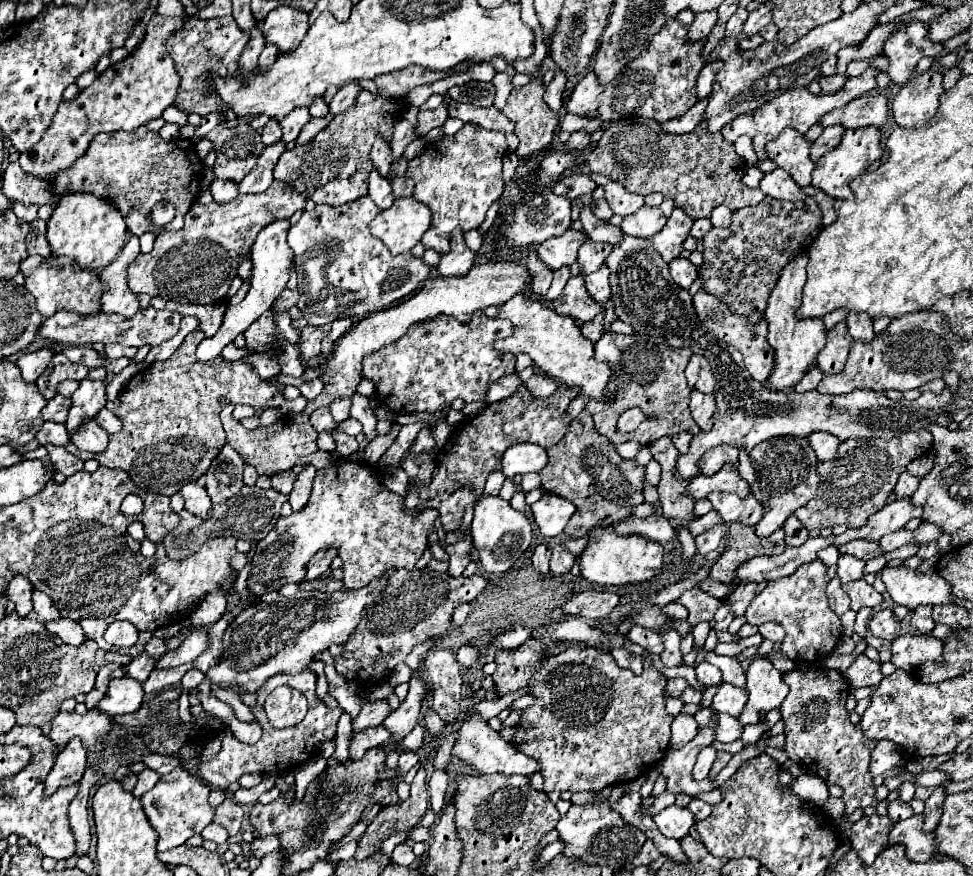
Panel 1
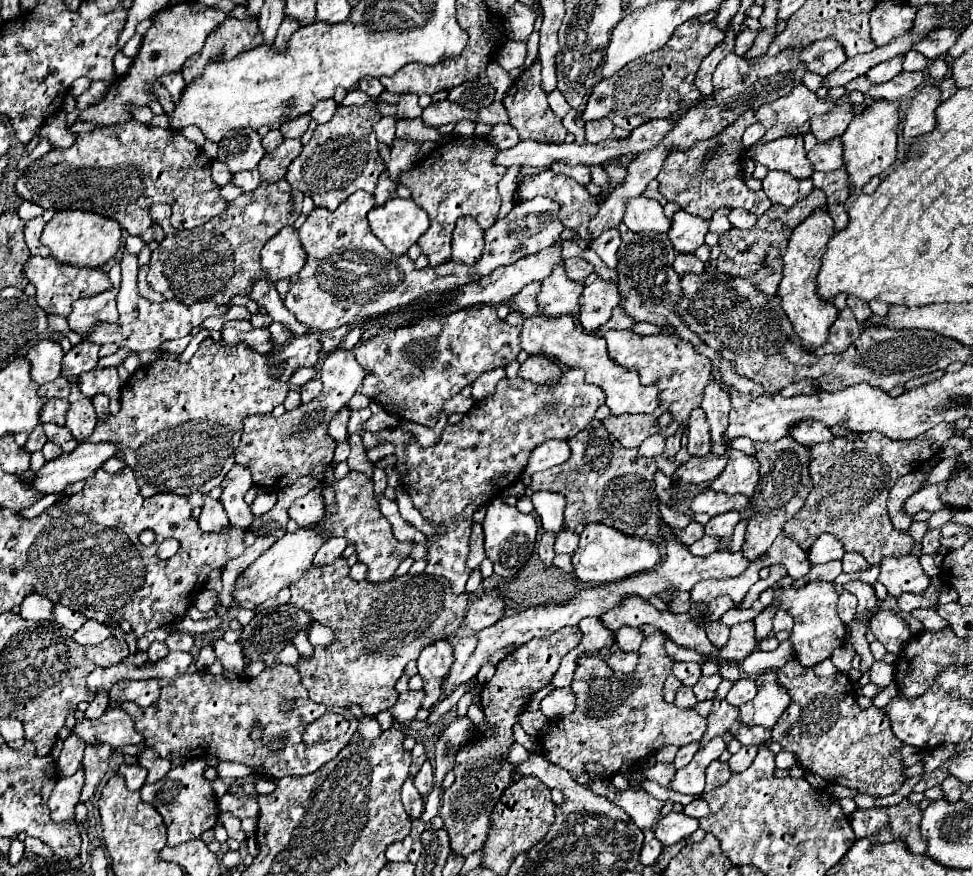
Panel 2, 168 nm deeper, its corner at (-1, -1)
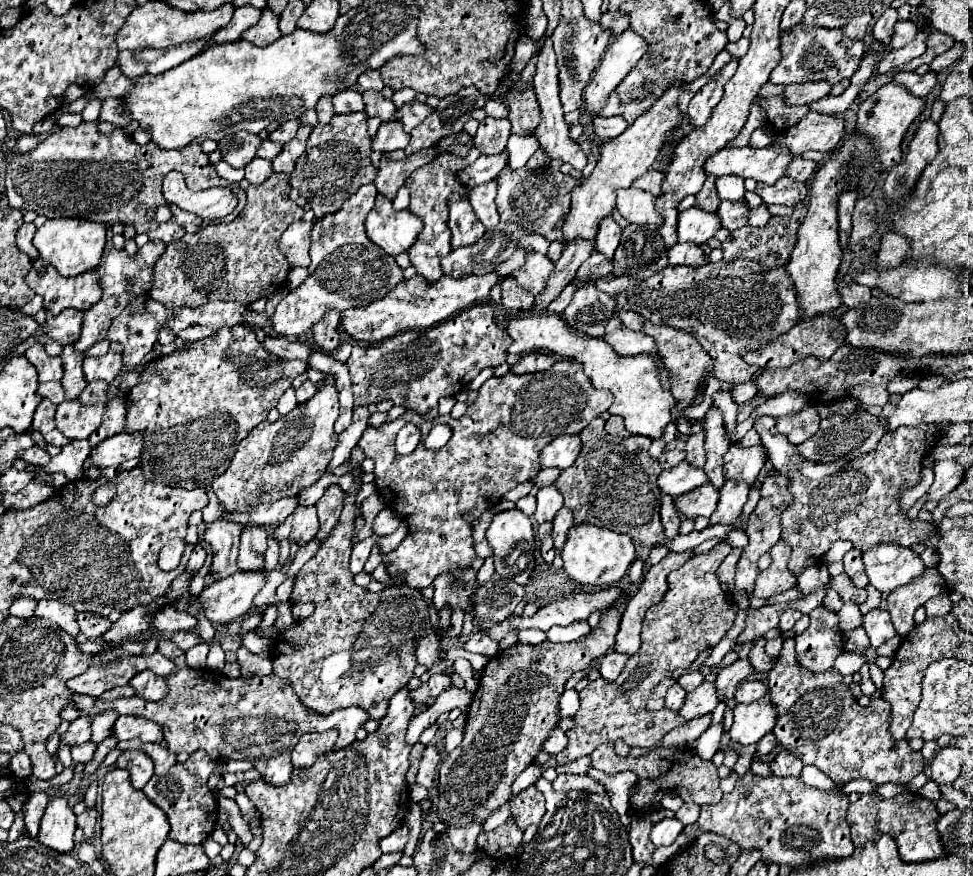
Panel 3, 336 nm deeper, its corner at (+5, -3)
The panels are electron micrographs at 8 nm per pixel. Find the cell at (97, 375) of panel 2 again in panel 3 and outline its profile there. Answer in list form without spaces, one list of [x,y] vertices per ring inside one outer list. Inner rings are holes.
[[[109,351],[105,357],[85,357],[85,361],[83,361],[85,381],[91,383],[91,381],[103,379],[107,383],[113,383],[117,379],[121,367],[123,367],[121,355],[113,353],[113,351]]]

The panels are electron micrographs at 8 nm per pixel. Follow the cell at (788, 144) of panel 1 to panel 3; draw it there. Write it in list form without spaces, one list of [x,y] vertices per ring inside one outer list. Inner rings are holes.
[[[771,143],[761,149],[725,147],[709,157],[709,161],[705,163],[705,171],[715,177],[741,175],[743,179],[751,177],[755,181],[773,185],[779,177],[785,175],[791,161],[791,151],[787,151],[779,143]]]

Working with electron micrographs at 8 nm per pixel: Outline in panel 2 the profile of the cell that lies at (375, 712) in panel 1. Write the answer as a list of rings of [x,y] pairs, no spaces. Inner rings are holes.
[[[405,691],[399,695],[395,707],[391,707],[391,715],[395,721],[403,721],[403,723],[411,723],[417,715],[417,711],[421,709],[421,703],[423,703],[423,697],[425,697],[425,691]]]

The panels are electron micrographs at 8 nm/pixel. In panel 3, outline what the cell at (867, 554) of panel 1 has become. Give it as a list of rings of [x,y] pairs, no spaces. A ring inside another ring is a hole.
[[[759,417],[755,421],[755,429],[761,435],[761,441],[769,453],[769,461],[777,471],[789,477],[791,481],[791,491],[793,491],[793,503],[781,513],[781,525],[783,525],[783,535],[781,541],[785,541],[791,547],[791,557],[789,557],[789,571],[793,575],[801,573],[805,567],[819,563],[819,557],[829,549],[829,545],[837,539],[851,541],[861,553],[869,551],[869,547],[879,545],[879,543],[897,543],[901,547],[913,547],[917,543],[923,543],[927,535],[933,531],[931,523],[923,521],[905,521],[897,513],[897,491],[899,487],[905,485],[915,485],[921,473],[921,459],[929,455],[933,449],[937,435],[941,433],[941,425],[921,425],[921,427],[899,427],[897,433],[889,435],[885,433],[877,445],[875,451],[865,453],[849,463],[817,463],[817,461],[807,461],[797,453],[797,447],[789,443],[781,433],[775,429],[773,417]]]

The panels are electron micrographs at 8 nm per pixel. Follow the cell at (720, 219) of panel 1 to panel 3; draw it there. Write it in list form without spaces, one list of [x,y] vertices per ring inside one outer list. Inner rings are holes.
[[[759,205],[759,207],[755,207],[755,209],[749,209],[749,215],[747,215],[747,219],[749,219],[749,225],[751,227],[763,227],[767,221],[769,221],[769,211],[767,211],[767,205]]]

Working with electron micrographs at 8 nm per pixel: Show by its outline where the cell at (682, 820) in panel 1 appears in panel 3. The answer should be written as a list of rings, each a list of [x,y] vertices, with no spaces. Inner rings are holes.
[[[663,819],[657,825],[653,825],[651,829],[651,841],[655,847],[661,845],[673,845],[673,841],[677,839],[677,835],[683,831],[683,823],[673,819]]]

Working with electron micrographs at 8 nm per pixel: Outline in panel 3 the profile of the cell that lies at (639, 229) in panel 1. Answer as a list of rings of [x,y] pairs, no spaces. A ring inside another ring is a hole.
[[[619,189],[617,191],[617,211],[635,225],[663,225],[663,217],[655,211],[655,197],[641,189]]]

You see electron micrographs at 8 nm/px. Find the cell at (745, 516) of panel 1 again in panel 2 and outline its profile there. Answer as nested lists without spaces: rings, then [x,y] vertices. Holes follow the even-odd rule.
[[[705,489],[697,497],[693,497],[691,511],[707,513],[707,515],[721,515],[721,513],[727,513],[729,509],[737,509],[739,513],[743,513],[747,503],[749,503],[749,499],[743,495],[727,495],[727,493],[717,493],[717,491]]]

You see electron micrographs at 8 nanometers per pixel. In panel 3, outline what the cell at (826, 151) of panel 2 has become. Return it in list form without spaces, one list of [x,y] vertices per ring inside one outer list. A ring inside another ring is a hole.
[[[795,157],[789,165],[789,169],[785,171],[785,175],[789,175],[791,179],[795,181],[801,181],[801,183],[807,183],[819,169],[819,163],[817,161],[807,161],[807,159],[801,159],[801,157]]]

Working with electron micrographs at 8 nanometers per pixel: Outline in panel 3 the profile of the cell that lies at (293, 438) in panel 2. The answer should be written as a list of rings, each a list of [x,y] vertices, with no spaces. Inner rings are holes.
[[[329,375],[309,401],[299,403],[291,413],[281,415],[275,423],[263,421],[249,431],[249,435],[239,443],[225,475],[211,483],[211,491],[229,513],[249,511],[247,507],[263,501],[297,497],[323,475],[323,469],[333,455],[333,445],[337,445],[337,433],[333,431],[333,423],[339,417],[337,395],[335,377]]]

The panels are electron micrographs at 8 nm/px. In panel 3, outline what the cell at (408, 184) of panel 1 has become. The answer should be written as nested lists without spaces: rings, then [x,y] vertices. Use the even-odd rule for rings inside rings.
[[[403,185],[397,192],[396,197],[392,200],[393,208],[400,211],[408,208],[410,203],[410,191]]]

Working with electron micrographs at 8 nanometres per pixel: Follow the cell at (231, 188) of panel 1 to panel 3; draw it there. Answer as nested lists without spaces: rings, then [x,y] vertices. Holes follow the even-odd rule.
[[[255,157],[247,167],[245,167],[245,179],[251,185],[261,185],[269,175],[271,175],[271,161],[265,161],[261,157]]]

